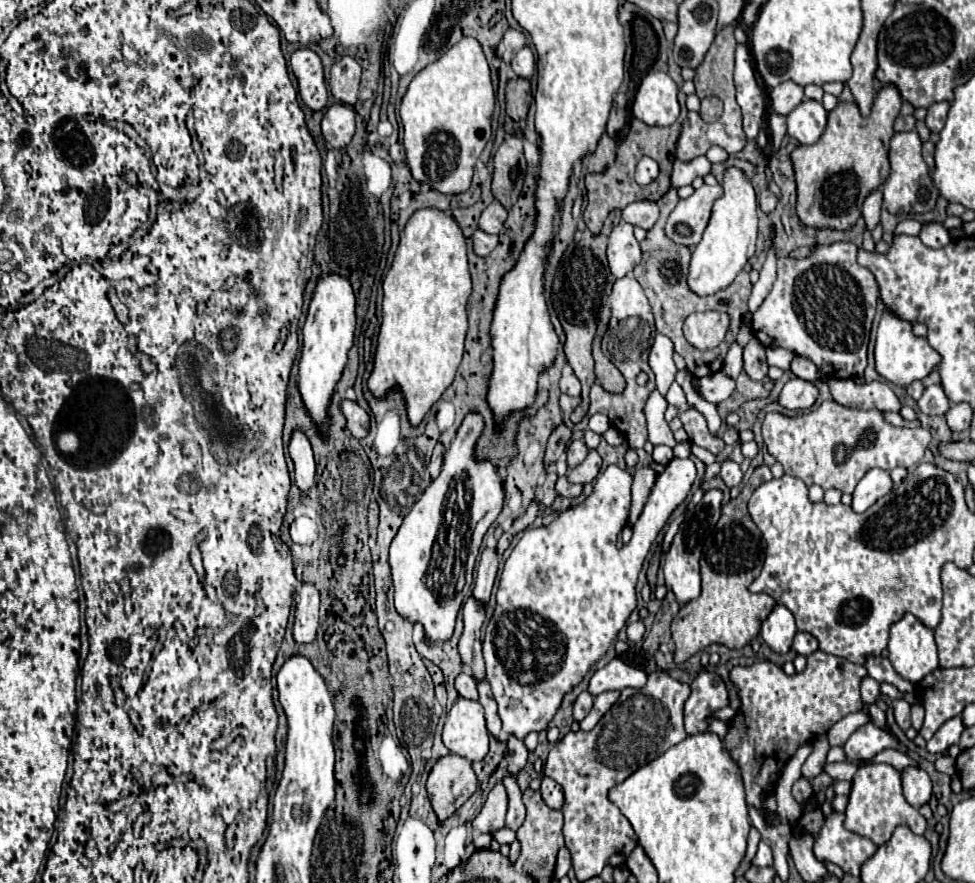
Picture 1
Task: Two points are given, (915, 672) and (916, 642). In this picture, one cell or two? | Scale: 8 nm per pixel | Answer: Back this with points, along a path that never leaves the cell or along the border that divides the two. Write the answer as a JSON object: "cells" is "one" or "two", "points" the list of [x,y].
{"cells":"one","points":[[916,670],[907,647]]}

